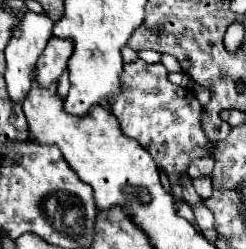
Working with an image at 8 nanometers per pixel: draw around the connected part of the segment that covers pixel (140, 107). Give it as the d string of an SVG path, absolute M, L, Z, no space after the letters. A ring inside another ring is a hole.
M140 59L134 63L124 63L122 83L126 83L130 91L126 91L126 95L114 95L114 99L108 99L112 113L118 117L122 131L146 147L156 165L166 171L172 181L174 197L180 199L180 173L186 171L190 159L208 155L206 151L210 141L200 125L202 105L192 91L176 87L168 81L168 71L162 63L150 65Z

